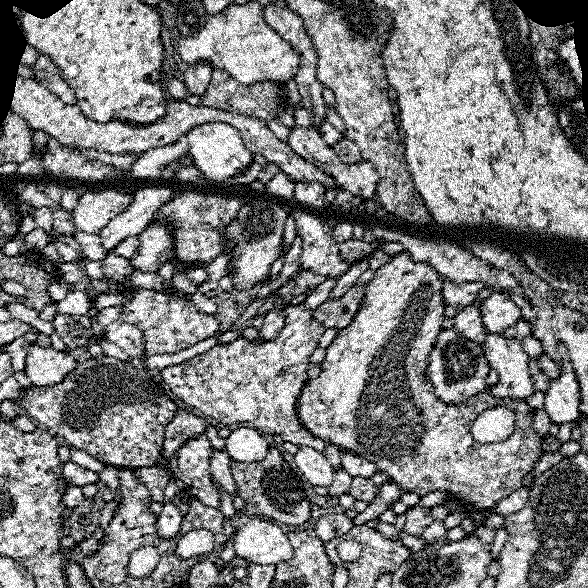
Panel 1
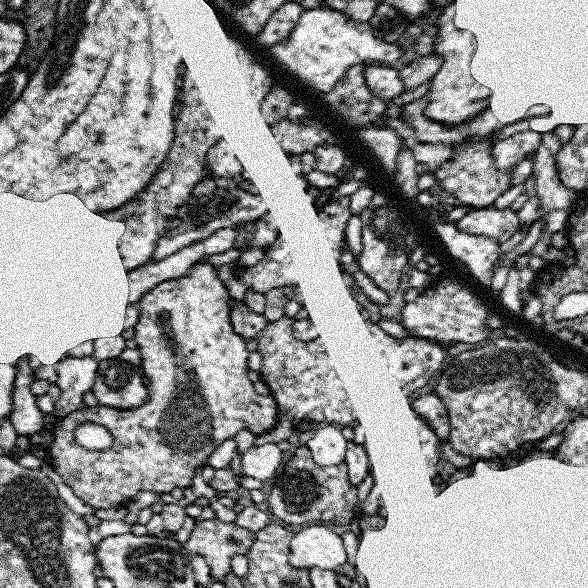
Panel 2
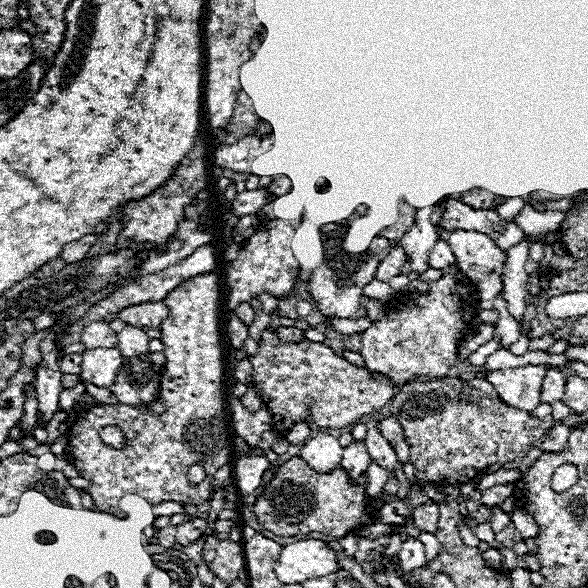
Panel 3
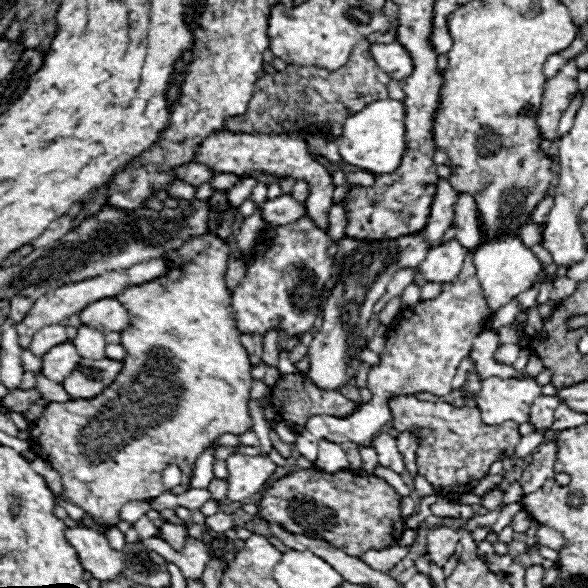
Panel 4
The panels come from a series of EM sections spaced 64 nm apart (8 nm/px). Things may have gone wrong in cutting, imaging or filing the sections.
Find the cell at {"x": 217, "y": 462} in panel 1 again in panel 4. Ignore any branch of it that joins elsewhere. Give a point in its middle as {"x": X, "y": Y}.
{"x": 369, "y": 454}

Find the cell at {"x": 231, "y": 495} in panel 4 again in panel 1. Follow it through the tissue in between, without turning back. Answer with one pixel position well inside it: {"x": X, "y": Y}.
{"x": 314, "y": 467}

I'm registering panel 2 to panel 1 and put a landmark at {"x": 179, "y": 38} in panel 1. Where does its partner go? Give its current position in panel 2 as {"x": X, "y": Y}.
{"x": 406, "y": 38}

